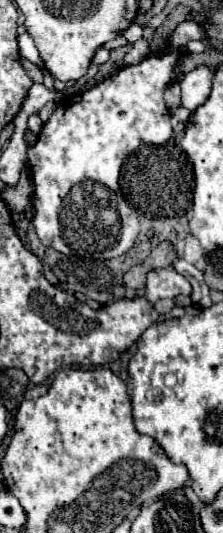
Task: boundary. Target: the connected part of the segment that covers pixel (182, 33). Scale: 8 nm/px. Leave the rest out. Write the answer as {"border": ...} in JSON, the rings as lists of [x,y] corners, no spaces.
{"border":[[[183,22],[183,24],[179,24],[175,28],[175,32],[171,36],[171,42],[175,46],[181,46],[181,44],[185,44],[189,40],[201,40],[203,36],[205,36],[205,32],[197,22]]]}

